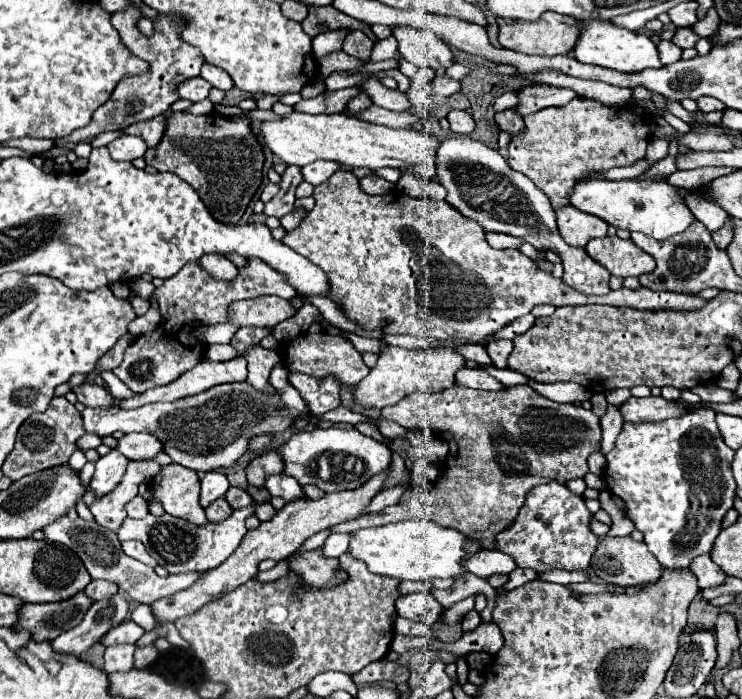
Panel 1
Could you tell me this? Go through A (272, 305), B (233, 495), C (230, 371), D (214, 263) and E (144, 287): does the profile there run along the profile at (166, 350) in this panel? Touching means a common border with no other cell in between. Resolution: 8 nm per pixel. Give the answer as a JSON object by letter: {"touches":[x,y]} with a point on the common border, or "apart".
{"A":{"touches":[254,298]},"B":"apart","C":{"touches":[172,380]},"D":{"touches":[213,277]},"E":{"touches":[151,293]}}

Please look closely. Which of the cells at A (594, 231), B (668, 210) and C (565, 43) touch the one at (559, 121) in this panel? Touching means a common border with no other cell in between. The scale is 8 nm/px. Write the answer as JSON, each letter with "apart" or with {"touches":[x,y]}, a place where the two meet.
{"A":{"touches":[562,206]},"B":{"touches":[571,193]},"C":"apart"}

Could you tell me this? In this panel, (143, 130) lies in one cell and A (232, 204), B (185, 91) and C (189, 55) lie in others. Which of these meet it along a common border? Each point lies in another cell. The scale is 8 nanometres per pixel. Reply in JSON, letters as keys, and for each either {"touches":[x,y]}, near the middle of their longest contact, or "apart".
{"A":{"touches":[161,135]},"B":"apart","C":{"touches":[143,120]}}

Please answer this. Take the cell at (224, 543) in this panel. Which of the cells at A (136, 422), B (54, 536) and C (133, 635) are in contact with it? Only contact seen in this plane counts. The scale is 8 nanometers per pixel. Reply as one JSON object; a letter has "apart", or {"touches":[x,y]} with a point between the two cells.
{"A":"apart","B":{"touches":[185,573]},"C":"apart"}

